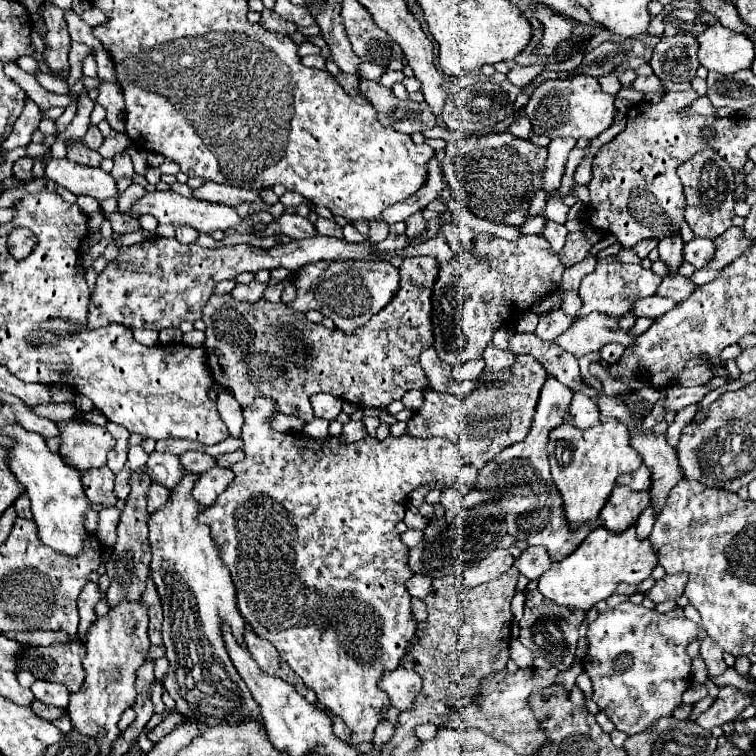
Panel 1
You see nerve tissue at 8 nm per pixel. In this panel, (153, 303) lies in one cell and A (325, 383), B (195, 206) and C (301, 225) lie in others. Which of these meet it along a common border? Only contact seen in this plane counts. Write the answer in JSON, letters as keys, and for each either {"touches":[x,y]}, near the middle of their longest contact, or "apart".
{"A":{"touches":[204,305]},"B":{"touches":[166,236]},"C":{"touches":[304,238]}}

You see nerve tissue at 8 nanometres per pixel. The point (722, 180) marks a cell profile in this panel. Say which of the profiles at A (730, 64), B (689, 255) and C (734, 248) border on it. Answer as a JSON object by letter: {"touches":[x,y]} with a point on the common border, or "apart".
{"A":"apart","B":{"touches":[704,237]},"C":{"touches":[723,232]}}

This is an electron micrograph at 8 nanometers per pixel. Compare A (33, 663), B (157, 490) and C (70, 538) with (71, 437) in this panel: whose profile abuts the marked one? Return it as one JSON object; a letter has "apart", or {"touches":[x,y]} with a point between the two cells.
{"A":"apart","B":"apart","C":{"touches":[67,462]}}

